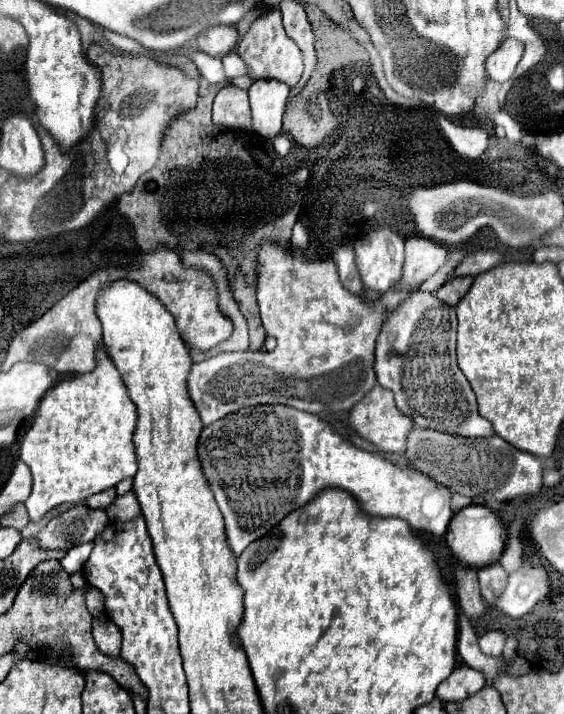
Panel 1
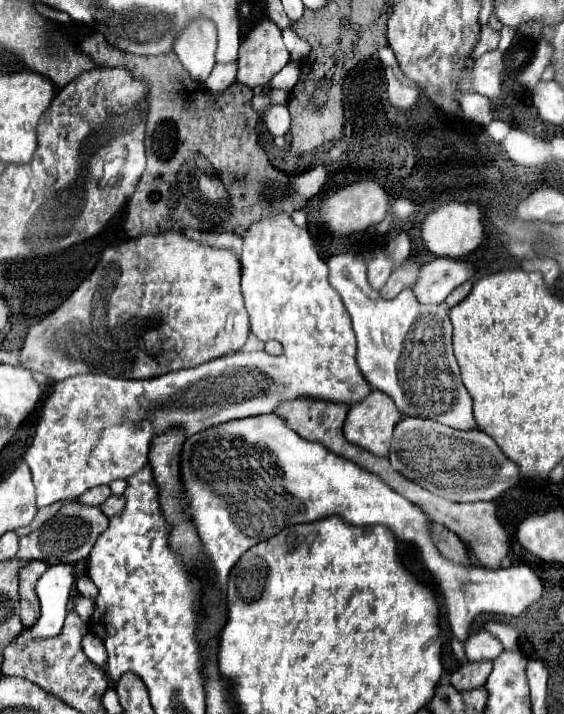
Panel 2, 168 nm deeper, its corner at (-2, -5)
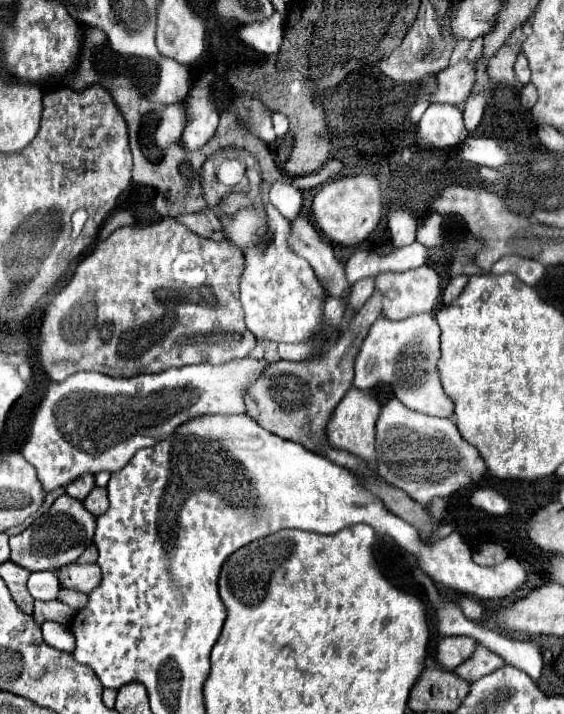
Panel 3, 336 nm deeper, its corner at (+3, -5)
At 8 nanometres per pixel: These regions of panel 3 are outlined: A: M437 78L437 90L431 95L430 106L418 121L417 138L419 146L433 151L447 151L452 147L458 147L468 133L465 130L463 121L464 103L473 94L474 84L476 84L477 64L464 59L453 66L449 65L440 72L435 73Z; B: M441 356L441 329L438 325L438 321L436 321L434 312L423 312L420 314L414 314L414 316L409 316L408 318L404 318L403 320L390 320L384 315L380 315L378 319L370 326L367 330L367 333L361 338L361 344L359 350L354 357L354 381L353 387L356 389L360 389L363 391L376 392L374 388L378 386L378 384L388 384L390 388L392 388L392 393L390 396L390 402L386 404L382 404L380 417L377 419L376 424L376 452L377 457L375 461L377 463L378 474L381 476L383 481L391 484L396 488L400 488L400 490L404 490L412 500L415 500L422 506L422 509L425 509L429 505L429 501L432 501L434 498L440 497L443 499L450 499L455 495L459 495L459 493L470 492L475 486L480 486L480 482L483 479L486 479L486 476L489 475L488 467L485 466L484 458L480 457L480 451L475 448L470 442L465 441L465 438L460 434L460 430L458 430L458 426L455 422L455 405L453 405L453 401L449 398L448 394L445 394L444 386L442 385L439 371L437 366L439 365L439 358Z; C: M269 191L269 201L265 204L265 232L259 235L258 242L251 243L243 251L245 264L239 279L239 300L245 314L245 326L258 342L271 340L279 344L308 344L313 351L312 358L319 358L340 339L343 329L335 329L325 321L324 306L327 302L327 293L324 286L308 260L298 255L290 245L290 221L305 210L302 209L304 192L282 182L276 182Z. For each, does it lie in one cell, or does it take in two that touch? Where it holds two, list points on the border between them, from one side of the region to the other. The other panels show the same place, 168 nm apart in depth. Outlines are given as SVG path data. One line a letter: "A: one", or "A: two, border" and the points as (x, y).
A: two, border (431, 103), (440, 102), (460, 107)
B: two, border (391, 396), (395, 396), (407, 407), (421, 413), (454, 419)
C: two, border (268, 202), (279, 211), (289, 221)

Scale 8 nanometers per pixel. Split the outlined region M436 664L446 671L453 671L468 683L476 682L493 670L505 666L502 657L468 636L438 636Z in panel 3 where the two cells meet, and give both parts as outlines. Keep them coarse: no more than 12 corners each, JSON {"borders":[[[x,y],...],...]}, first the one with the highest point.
{"borders":[[[438,636],[436,664],[453,671],[475,651],[468,636]],[[477,644],[453,674],[473,683],[502,666],[502,657]]]}

